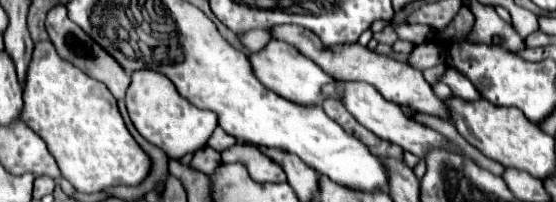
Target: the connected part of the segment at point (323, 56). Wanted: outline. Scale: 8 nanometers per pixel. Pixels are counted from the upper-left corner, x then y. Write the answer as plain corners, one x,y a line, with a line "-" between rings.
279,25
271,33
273,33
275,39
281,39
281,41
291,43
293,47
297,47
305,57
315,61
325,73
329,73
337,81
363,81
363,83
369,83
387,101
393,101
397,105
407,105
407,107
411,107
411,109
415,109
419,113
435,115
435,117
439,117
443,121
451,121
451,113
449,113
447,103
433,93
433,87
425,81
423,73
413,69
413,67
409,67
407,63
395,61
395,59
385,57
385,55
377,55
377,53
369,51
367,47
361,47
359,43
323,47
321,41
311,31
301,29
299,25

